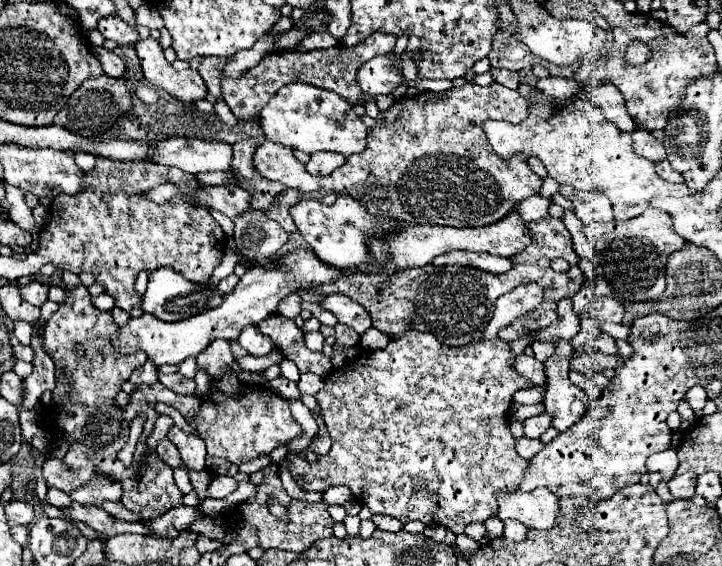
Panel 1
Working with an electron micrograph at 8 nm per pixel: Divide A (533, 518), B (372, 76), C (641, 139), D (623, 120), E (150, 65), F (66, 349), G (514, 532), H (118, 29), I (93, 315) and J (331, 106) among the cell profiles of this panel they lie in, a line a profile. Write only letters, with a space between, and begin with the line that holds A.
A
B
C
D
E
F I
G
H
J

